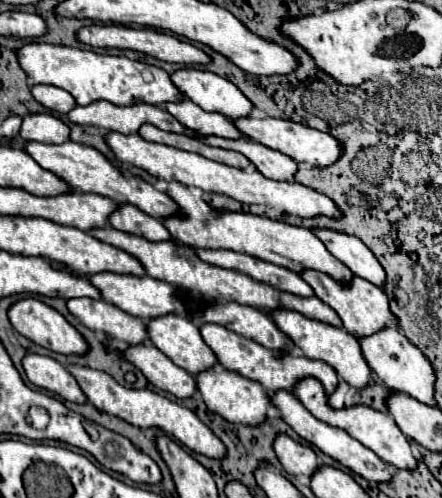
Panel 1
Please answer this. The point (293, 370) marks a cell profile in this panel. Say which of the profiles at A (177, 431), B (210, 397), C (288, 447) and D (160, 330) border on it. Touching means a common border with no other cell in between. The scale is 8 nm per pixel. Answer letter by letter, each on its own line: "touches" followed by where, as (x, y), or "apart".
A: apart
B: touches (244, 377)
C: apart
D: touches (207, 345)

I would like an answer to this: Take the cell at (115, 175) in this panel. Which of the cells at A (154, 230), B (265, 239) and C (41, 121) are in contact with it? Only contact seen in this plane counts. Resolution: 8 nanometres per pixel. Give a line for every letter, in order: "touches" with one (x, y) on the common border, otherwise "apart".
A: touches (139, 209)
B: touches (173, 202)
C: touches (47, 143)

